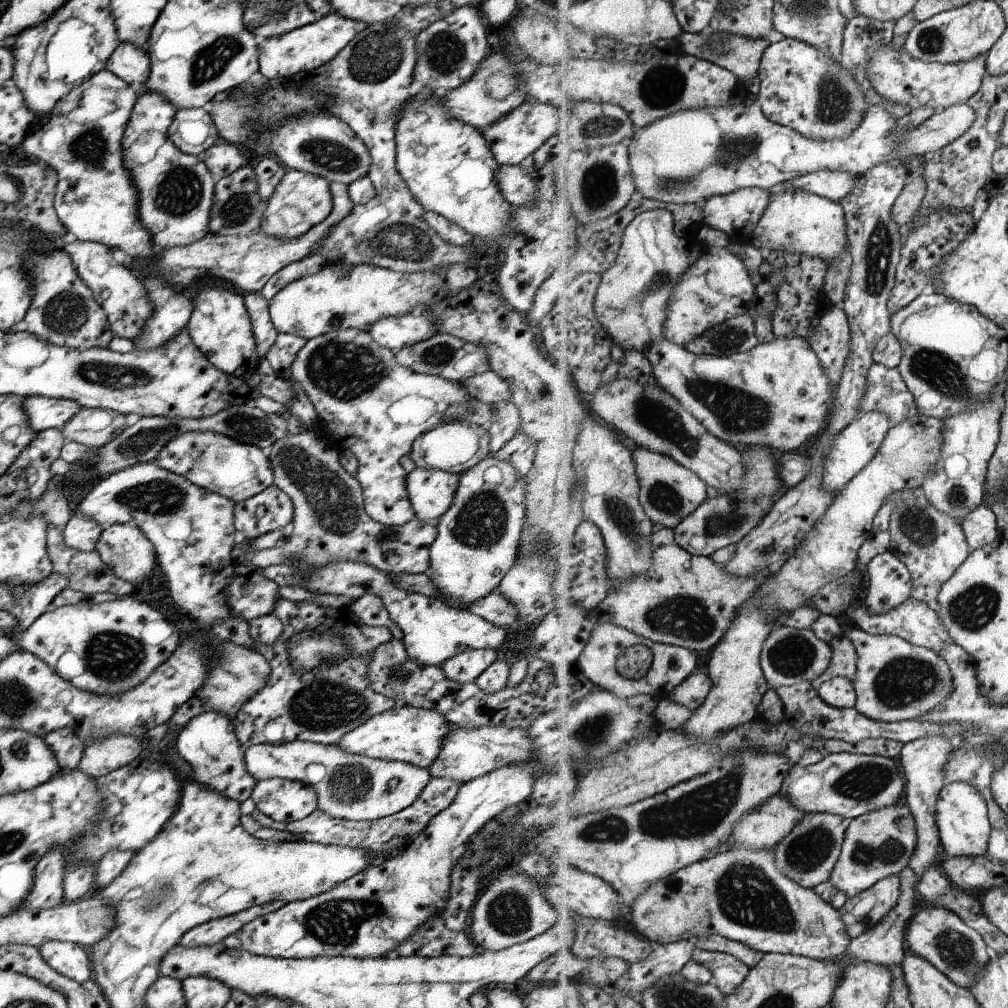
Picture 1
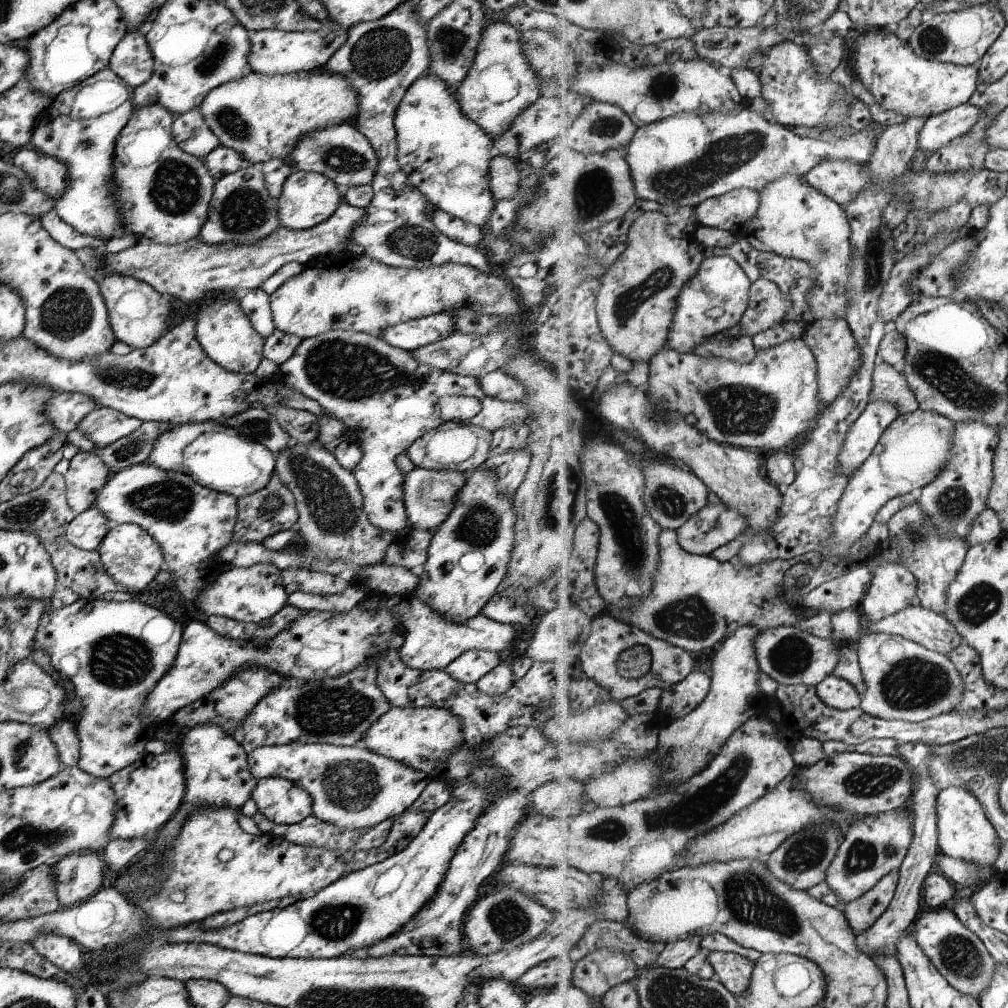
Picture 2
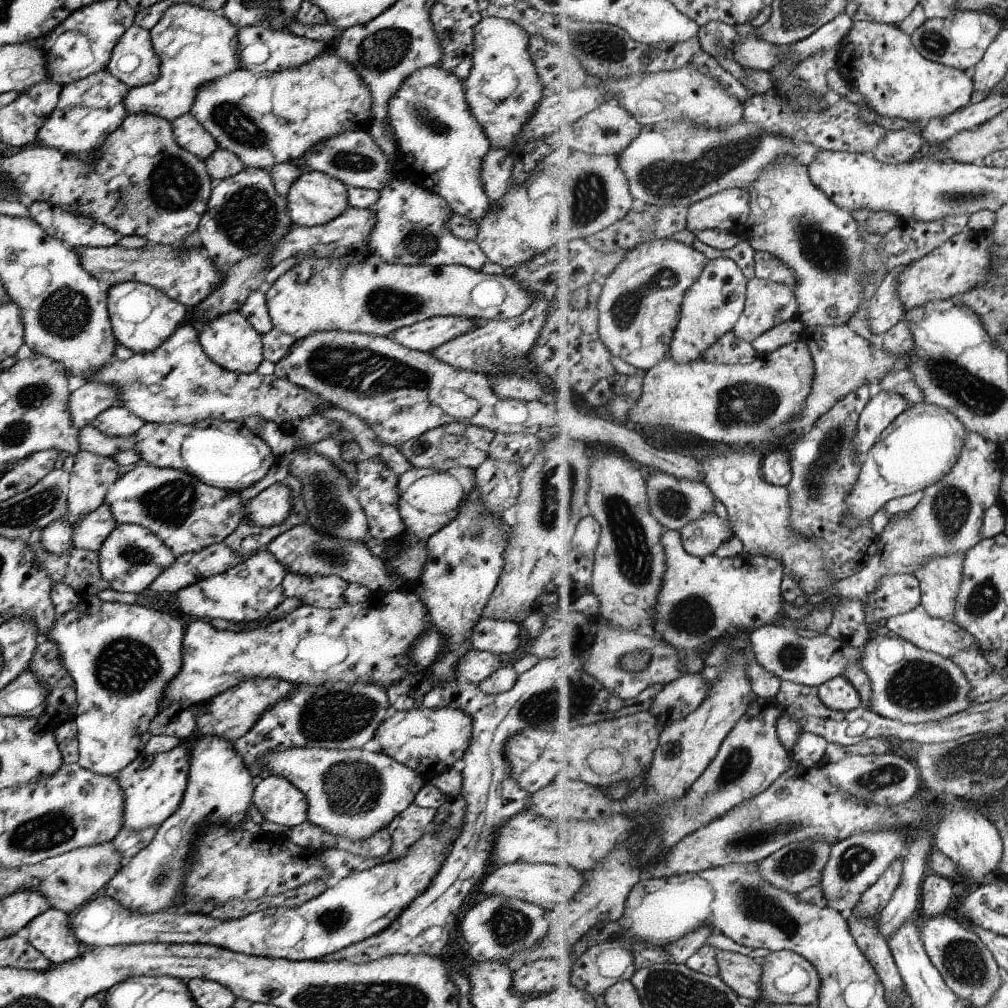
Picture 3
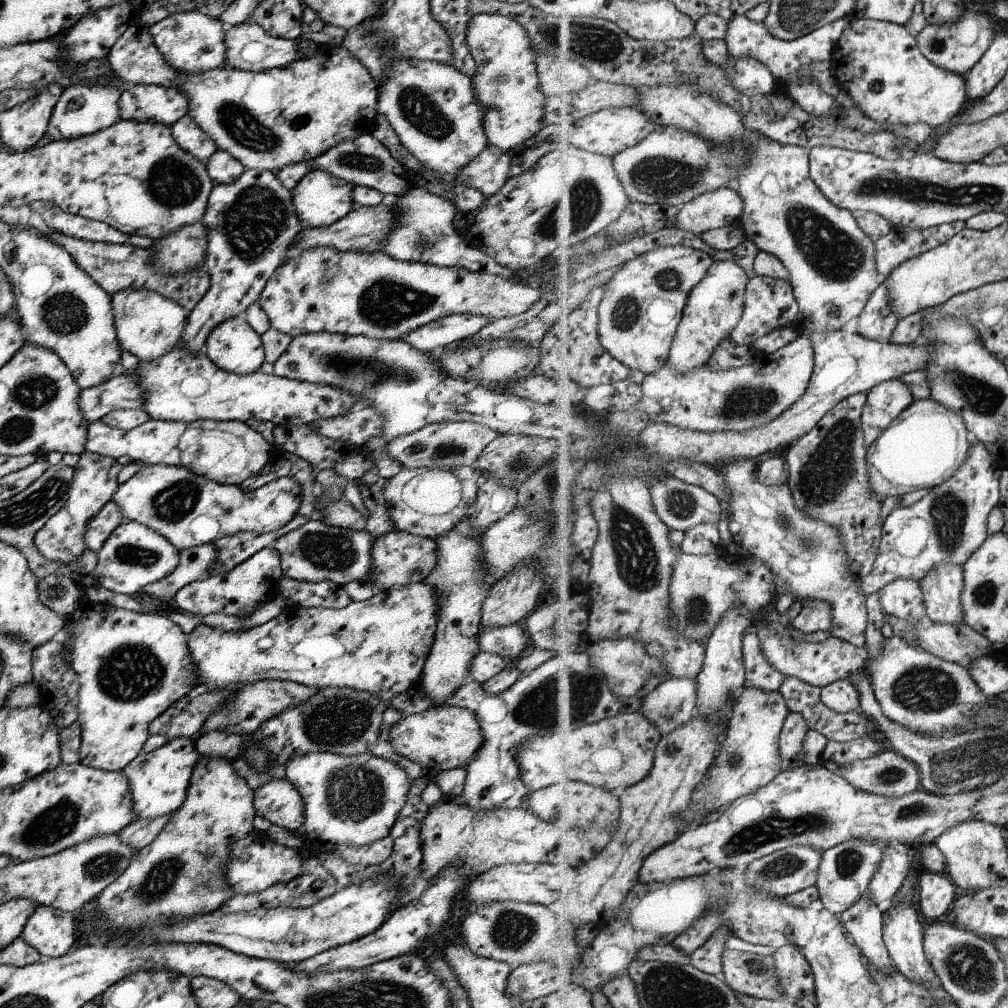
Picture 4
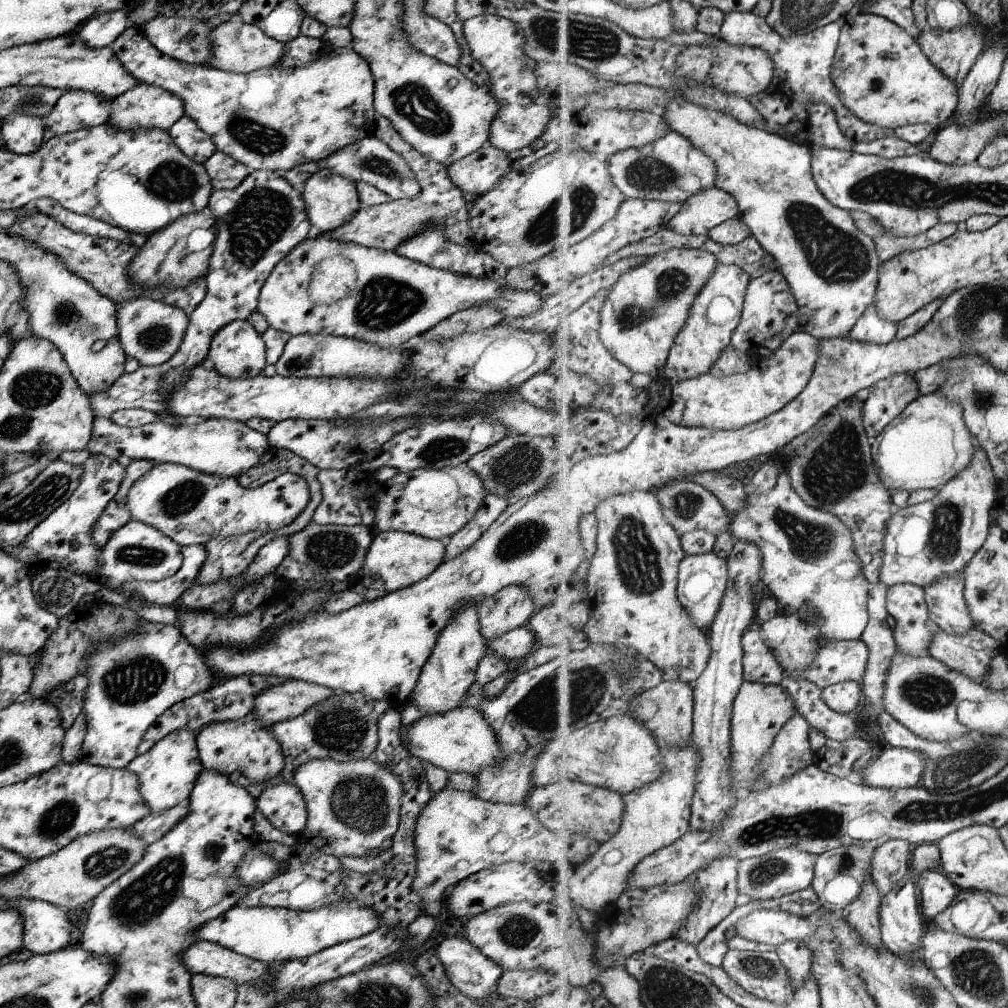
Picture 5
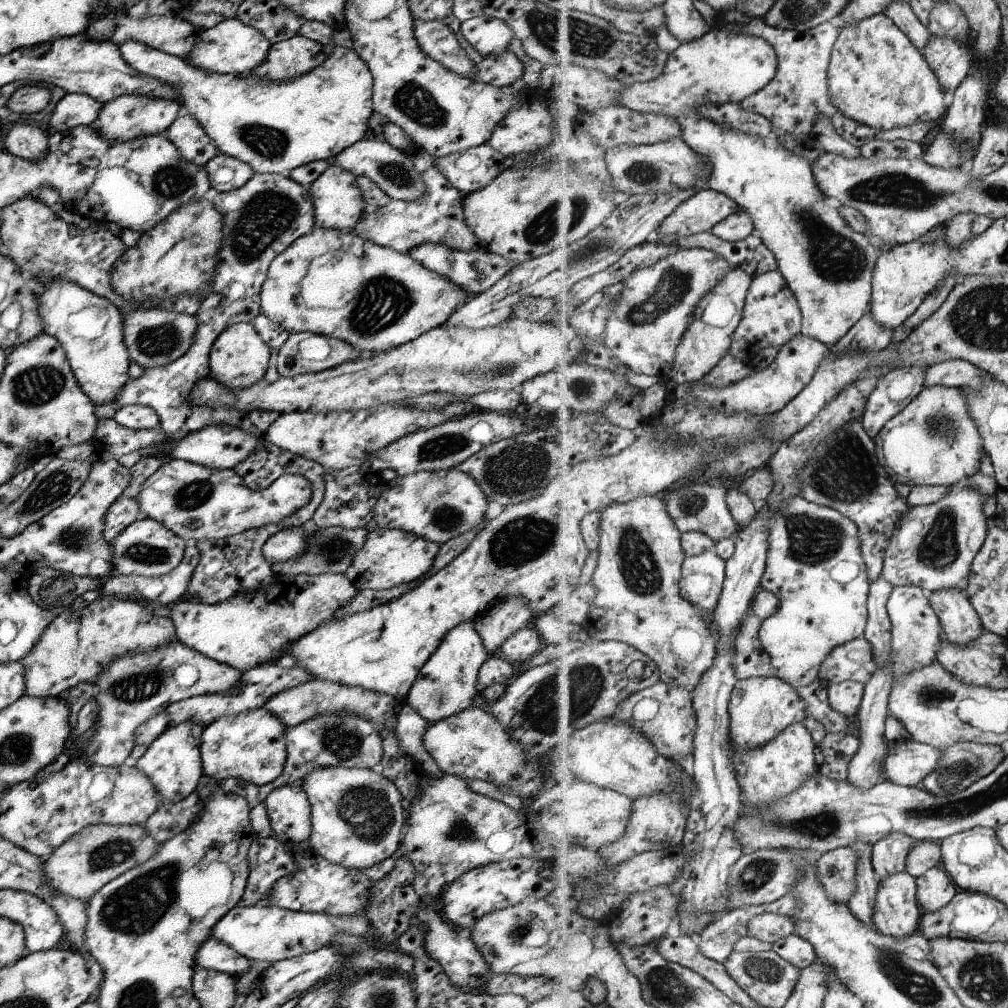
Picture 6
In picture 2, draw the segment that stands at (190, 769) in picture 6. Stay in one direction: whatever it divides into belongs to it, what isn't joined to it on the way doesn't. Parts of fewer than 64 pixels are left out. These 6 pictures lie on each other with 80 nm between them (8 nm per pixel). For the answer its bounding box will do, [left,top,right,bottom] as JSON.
[108,750,185,840]

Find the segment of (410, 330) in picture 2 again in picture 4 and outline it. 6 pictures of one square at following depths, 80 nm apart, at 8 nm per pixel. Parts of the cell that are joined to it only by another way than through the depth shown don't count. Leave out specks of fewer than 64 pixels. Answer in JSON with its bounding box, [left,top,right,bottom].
[401,315,489,353]

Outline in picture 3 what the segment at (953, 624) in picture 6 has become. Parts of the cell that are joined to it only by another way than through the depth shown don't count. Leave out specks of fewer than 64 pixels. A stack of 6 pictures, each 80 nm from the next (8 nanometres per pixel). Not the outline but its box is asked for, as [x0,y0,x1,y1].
[916,554,965,620]

